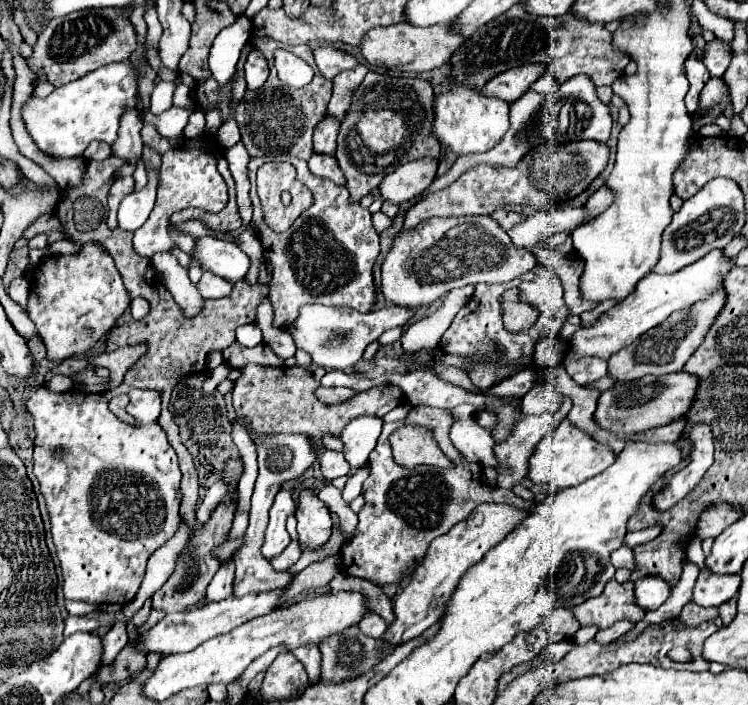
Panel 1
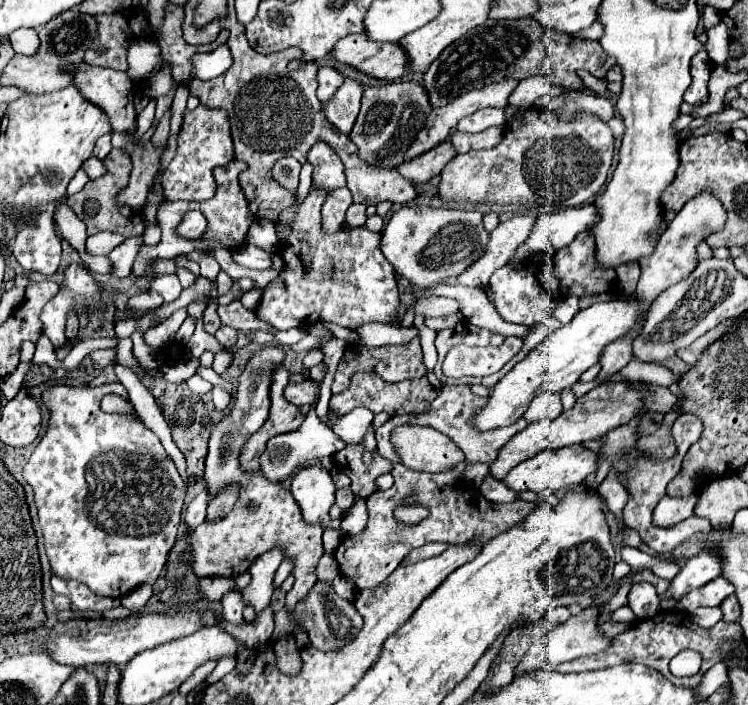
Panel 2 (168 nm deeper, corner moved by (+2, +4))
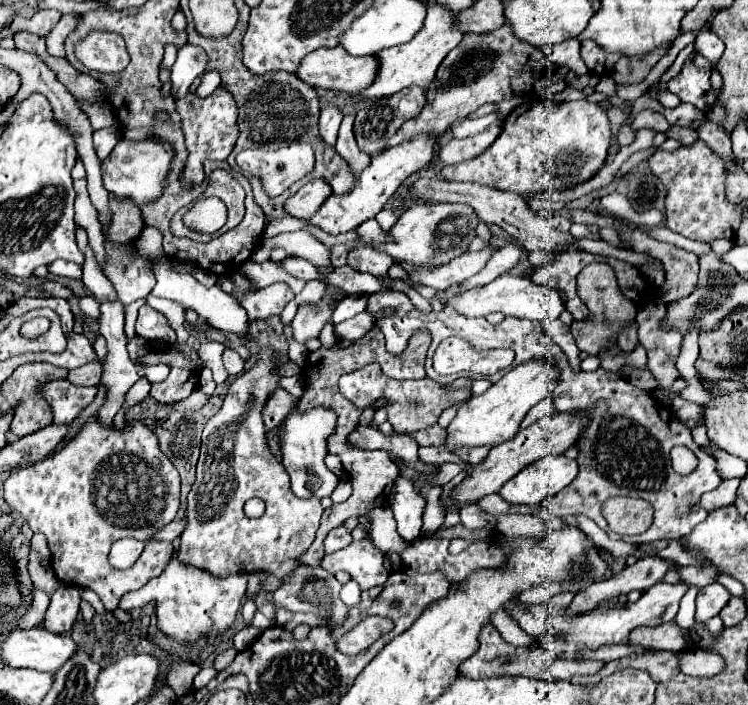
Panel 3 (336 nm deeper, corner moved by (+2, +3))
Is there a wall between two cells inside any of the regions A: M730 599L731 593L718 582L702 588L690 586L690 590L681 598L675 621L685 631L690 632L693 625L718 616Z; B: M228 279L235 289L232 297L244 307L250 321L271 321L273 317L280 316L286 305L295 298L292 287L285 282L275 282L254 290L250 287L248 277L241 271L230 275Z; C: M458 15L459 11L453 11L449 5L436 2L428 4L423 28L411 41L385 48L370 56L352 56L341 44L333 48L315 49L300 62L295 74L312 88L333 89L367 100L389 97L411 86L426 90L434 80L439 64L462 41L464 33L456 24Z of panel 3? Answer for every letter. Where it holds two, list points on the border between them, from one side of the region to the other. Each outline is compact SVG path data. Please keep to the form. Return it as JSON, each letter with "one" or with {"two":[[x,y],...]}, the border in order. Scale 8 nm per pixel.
{"A":{"two":[[700,588],[695,598],[694,618],[697,622]]},"B":"one","C":{"two":[[376,55],[378,68],[374,80],[357,95]]}}

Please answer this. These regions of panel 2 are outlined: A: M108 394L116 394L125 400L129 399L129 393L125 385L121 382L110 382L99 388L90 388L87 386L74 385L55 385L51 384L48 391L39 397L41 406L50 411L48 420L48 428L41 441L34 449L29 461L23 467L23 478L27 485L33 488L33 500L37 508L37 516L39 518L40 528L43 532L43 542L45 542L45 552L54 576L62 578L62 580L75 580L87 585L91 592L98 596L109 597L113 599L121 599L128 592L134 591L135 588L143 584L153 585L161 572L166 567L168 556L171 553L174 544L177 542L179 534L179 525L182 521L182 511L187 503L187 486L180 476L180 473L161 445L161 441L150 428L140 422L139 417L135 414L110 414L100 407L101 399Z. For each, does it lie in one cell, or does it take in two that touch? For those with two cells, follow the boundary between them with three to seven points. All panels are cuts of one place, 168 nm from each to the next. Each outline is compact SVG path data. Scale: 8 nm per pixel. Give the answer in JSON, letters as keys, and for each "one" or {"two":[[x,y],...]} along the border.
{"A":"one"}

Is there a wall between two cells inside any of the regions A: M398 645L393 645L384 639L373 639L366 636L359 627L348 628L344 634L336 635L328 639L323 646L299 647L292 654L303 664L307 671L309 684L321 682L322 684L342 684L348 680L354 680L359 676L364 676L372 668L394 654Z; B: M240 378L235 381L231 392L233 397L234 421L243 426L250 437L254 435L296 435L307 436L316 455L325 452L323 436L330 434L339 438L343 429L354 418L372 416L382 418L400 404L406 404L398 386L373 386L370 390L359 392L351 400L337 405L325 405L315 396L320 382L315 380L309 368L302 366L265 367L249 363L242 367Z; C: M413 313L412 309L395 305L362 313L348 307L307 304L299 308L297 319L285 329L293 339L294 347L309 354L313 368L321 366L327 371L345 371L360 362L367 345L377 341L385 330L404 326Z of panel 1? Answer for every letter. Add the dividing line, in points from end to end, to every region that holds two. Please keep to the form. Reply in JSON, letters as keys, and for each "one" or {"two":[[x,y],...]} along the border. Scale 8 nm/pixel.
{"A":{"two":[[319,647],[318,650],[321,655],[319,678],[321,681]]},"B":"one","C":"one"}

